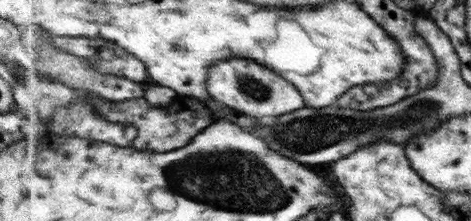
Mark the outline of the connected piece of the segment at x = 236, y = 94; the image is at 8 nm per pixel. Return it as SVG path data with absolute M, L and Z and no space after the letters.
M250 58L220 60L218 64L210 68L207 89L213 100L230 107L235 112L244 113L257 119L276 118L306 107L302 92L298 90L297 85Z

